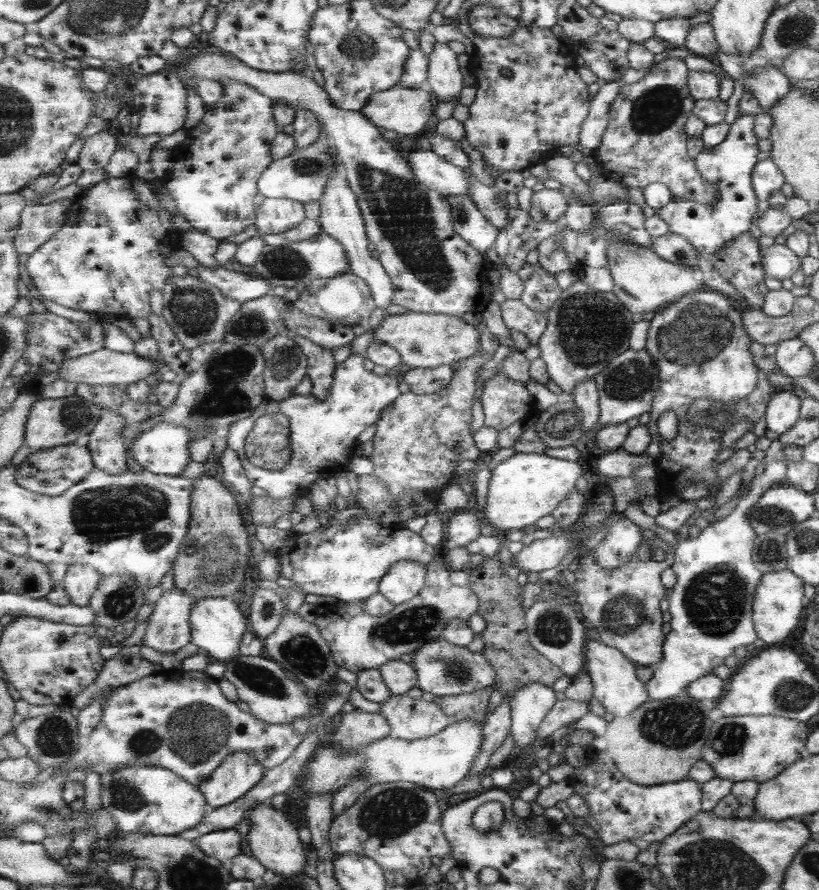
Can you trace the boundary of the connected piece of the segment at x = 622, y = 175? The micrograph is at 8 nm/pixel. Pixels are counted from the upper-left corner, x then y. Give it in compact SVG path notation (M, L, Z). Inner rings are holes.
M667 57L651 68L646 78L633 84L621 87L617 98L612 102L609 126L601 141L601 146L596 148L592 155L601 164L600 173L613 180L622 187L632 186L645 188L649 184L662 182L666 184L674 196L693 200L701 204L715 204L718 201L715 185L710 185L699 172L696 159L688 152L688 139L686 132L688 118L696 107L696 99L688 87L689 68L681 58Z

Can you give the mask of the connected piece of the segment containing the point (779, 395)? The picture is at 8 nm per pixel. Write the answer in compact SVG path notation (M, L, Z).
M788 387L777 389L769 397L761 426L775 434L783 434L799 419L799 408L799 398Z

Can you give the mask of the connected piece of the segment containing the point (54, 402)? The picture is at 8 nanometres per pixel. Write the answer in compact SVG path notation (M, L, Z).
M67 395L65 398L41 398L35 402L31 413L29 413L26 442L30 448L42 451L43 449L51 449L61 445L77 444L79 446L88 446L87 432L89 432L89 440L101 419L101 408L95 400L81 398L75 395Z

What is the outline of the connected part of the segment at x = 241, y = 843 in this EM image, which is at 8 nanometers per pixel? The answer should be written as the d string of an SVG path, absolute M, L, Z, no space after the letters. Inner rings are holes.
M234 826L200 836L196 842L201 850L221 861L228 869L232 859L247 851L245 838L241 838Z

